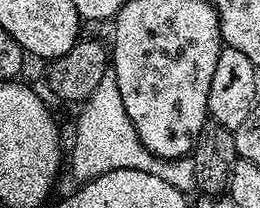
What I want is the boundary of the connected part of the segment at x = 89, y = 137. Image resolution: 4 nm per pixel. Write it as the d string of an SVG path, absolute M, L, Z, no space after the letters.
M107 72L102 76L101 83L80 108L80 119L76 122L76 139L72 142L72 174L77 178L77 183L83 184L98 176L106 176L106 172L134 168L138 172L150 172L158 176L158 180L166 180L166 184L179 190L196 190L191 157L159 158L144 147L130 116L126 116L122 92L118 92L118 84L111 73Z

